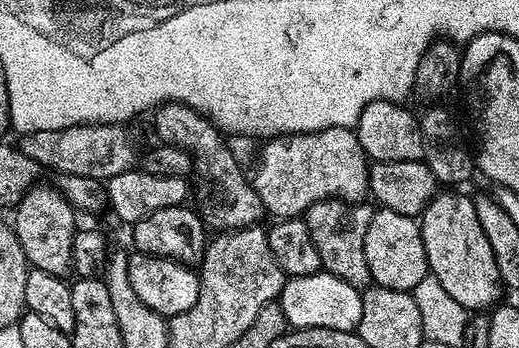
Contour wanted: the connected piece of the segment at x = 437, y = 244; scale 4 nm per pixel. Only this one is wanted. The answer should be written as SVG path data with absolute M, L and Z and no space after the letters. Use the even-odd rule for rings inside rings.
M440 191L432 198L424 212L420 214L420 234L422 243L426 247L428 256L428 271L431 276L442 283L443 289L452 296L457 303L462 303L462 307L469 311L488 311L501 300L500 289L502 282L498 263L494 263L494 251L490 248L490 243L486 240L486 231L482 231L482 223L478 223L478 211L475 200L464 191Z

